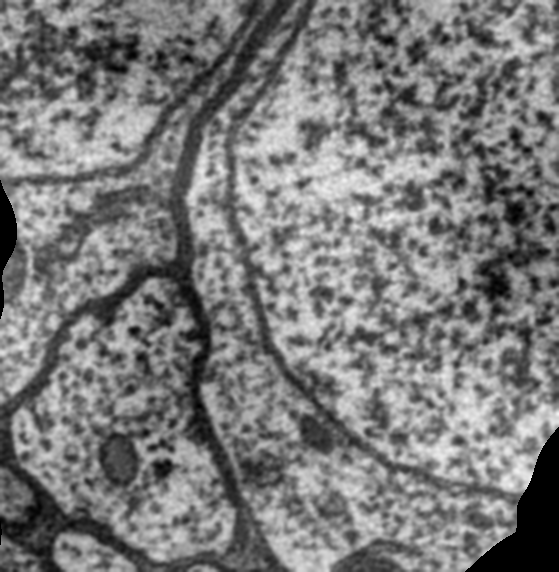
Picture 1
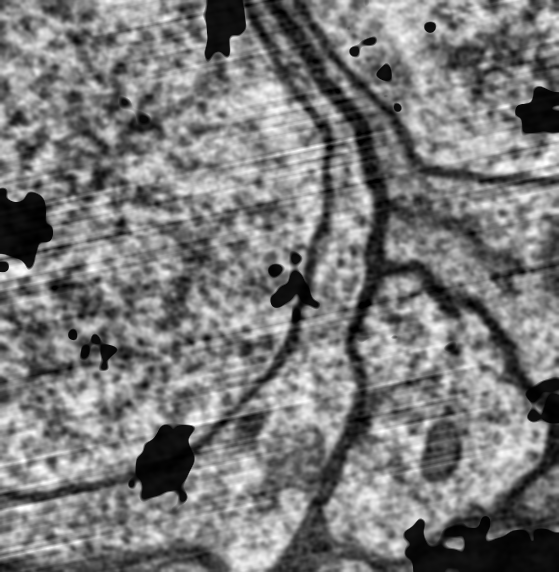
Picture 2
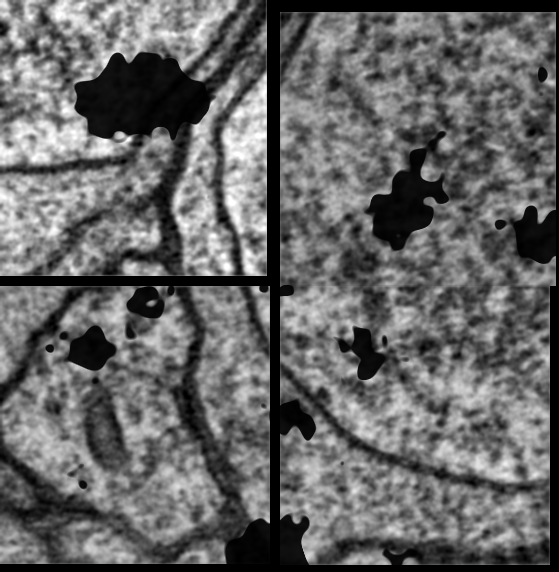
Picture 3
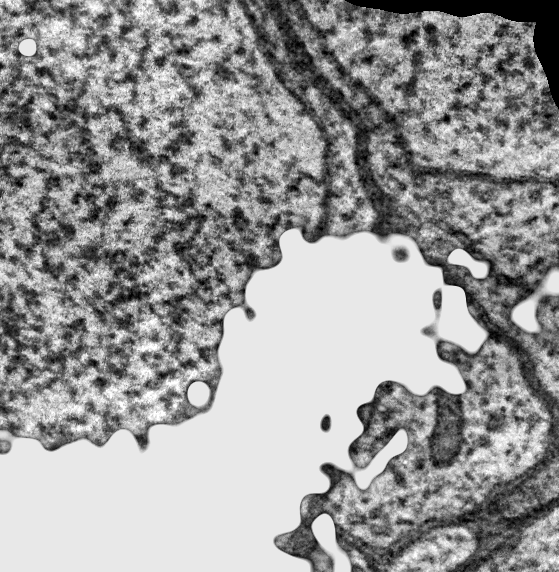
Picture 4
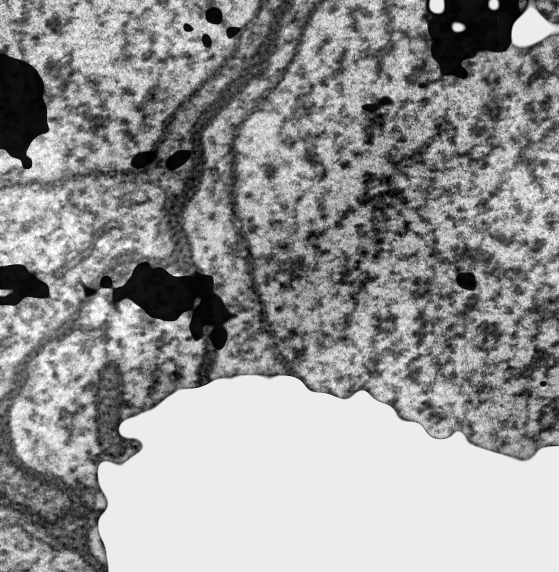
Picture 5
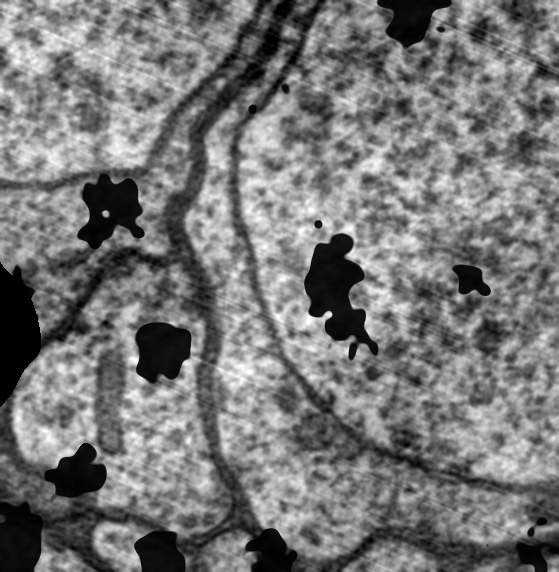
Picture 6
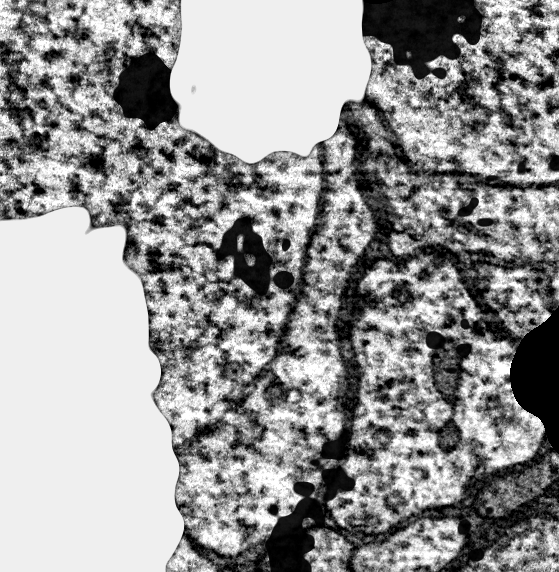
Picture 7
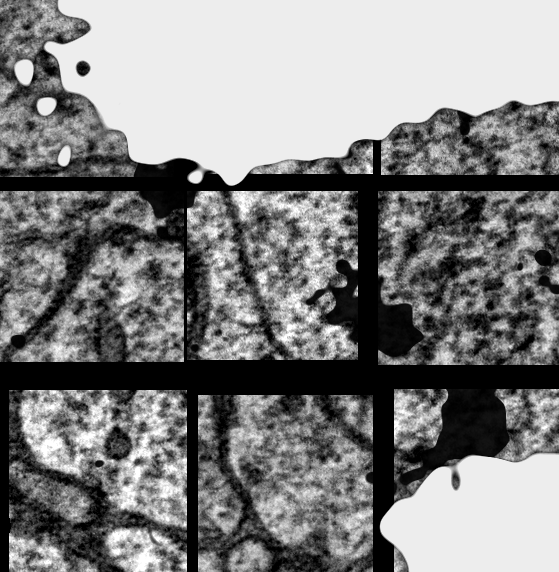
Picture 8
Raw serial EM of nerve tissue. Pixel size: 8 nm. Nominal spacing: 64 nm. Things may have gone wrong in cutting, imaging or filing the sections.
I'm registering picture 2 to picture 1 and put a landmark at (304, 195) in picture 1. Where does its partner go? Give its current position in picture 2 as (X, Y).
(254, 195)

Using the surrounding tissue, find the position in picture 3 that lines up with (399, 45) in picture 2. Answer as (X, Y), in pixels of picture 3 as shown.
(146, 35)

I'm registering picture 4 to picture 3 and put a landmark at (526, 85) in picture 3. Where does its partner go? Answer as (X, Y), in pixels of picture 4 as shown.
(28, 74)

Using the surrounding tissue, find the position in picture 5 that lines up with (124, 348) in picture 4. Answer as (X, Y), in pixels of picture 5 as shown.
(434, 348)

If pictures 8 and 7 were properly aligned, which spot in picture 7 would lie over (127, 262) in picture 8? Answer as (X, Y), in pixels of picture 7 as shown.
(428, 281)

